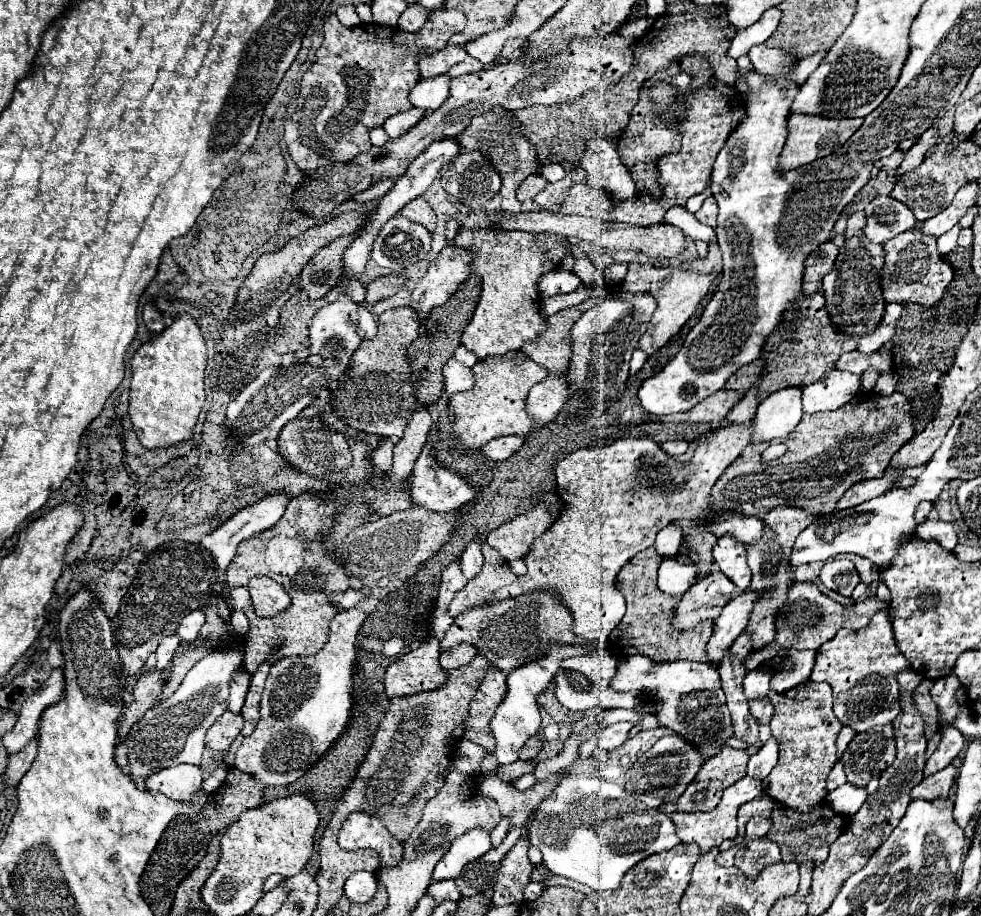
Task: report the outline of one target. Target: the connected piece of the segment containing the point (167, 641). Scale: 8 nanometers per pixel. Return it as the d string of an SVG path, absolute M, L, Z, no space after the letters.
M169 635L169 637L165 637L161 643L159 643L159 647L157 647L157 667L159 669L165 669L167 665L169 665L169 661L171 661L171 657L173 657L173 651L177 649L177 645L179 645L179 637L177 635Z

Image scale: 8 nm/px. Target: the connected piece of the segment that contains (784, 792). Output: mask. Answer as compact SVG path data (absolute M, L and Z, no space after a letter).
M801 683L785 693L769 693L775 707L771 733L779 743L779 763L763 779L763 793L799 813L811 813L827 795L825 781L837 761L835 739L843 727L833 715L833 697L827 683Z

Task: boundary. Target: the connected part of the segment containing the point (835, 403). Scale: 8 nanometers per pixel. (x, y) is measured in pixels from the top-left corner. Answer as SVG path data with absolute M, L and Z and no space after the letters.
M831 371L819 383L802 388L802 401L807 413L833 411L847 403L859 391L859 375Z

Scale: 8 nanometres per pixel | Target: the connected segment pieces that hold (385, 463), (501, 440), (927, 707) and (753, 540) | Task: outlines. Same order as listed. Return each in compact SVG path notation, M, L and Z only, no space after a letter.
M383 443L383 447L375 451L375 463L379 463L379 469L387 469L391 465L393 451L395 451L395 443Z
M495 437L493 441L489 441L485 447L481 447L481 453L491 459L491 461L503 461L509 455L513 455L521 445L523 445L525 437Z
M923 679L923 681L919 683L919 687L915 689L915 693L913 693L913 705L915 705L915 709L921 713L921 717L923 717L925 737L927 737L927 739L931 739L931 737L935 735L935 731L937 731L935 723L937 723L937 719L939 719L937 707L935 707L935 703L933 703L933 699L931 699L931 693L929 693L931 687L933 687L933 681L931 681L931 679Z
M723 513L721 517L713 519L711 531L717 537L729 535L749 549L749 547L759 543L759 539L763 535L763 523L759 519L743 517L743 515L737 515L737 513Z

